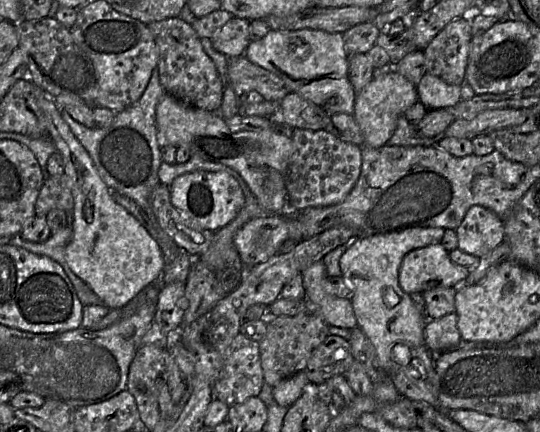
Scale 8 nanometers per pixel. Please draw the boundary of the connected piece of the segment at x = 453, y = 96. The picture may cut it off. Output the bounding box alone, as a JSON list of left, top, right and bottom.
[416,73,461,110]

